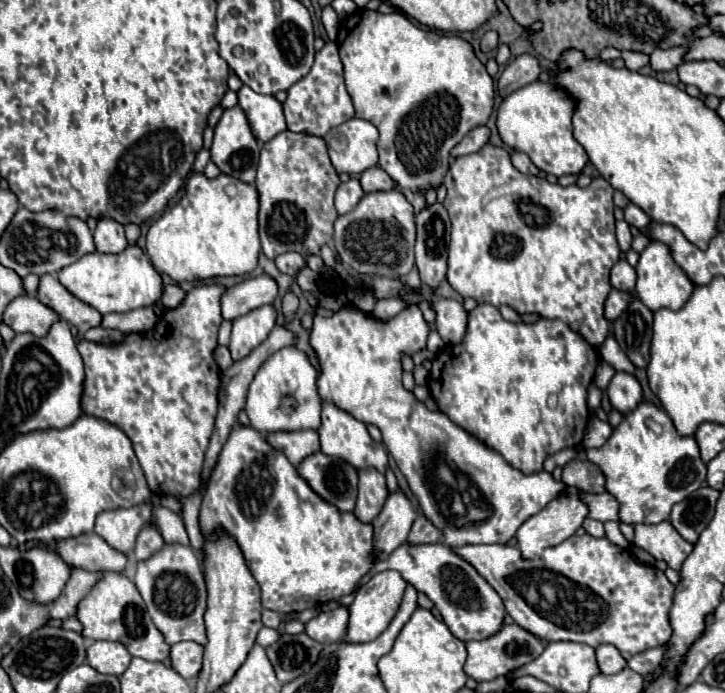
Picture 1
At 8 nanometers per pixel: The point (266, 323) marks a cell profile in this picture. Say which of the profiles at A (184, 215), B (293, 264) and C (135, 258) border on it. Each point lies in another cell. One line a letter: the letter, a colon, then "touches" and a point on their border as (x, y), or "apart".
A: apart
B: apart
C: apart

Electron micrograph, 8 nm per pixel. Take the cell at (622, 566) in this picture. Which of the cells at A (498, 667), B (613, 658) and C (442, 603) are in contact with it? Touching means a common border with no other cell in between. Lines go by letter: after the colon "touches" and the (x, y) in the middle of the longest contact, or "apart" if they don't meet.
A: touches (529, 631)
B: touches (613, 646)
C: touches (481, 576)

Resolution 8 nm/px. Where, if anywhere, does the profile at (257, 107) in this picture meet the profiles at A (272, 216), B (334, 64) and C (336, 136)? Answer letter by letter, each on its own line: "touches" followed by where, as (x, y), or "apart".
A: touches (274, 136)
B: touches (284, 115)
C: apart

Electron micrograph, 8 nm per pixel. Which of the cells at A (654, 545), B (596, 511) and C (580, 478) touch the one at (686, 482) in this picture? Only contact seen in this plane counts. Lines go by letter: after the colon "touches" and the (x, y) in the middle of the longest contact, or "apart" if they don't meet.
A: touches (652, 523)
B: touches (619, 503)
C: touches (599, 468)

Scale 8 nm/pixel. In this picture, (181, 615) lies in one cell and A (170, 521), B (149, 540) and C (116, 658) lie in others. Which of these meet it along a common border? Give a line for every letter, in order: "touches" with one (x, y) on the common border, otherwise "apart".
A: touches (178, 543)
B: touches (152, 554)
C: apart

